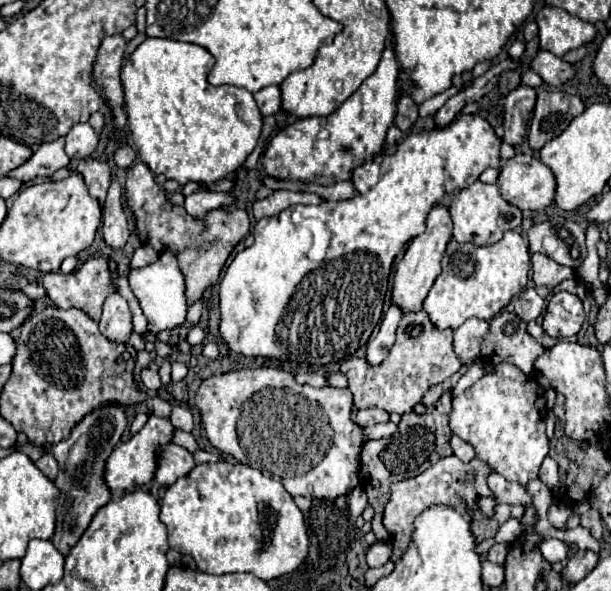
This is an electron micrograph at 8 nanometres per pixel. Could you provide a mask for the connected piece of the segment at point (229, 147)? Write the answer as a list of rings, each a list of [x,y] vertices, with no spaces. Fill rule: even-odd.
[[[145,38],[143,44],[139,44],[139,48],[123,62],[121,80],[127,104],[127,126],[139,150],[139,158],[153,174],[165,174],[181,186],[187,182],[213,184],[233,174],[253,152],[261,136],[263,116],[253,94],[237,86],[211,86],[207,82],[207,72],[211,72],[213,64],[213,54],[203,46],[167,38]]]

